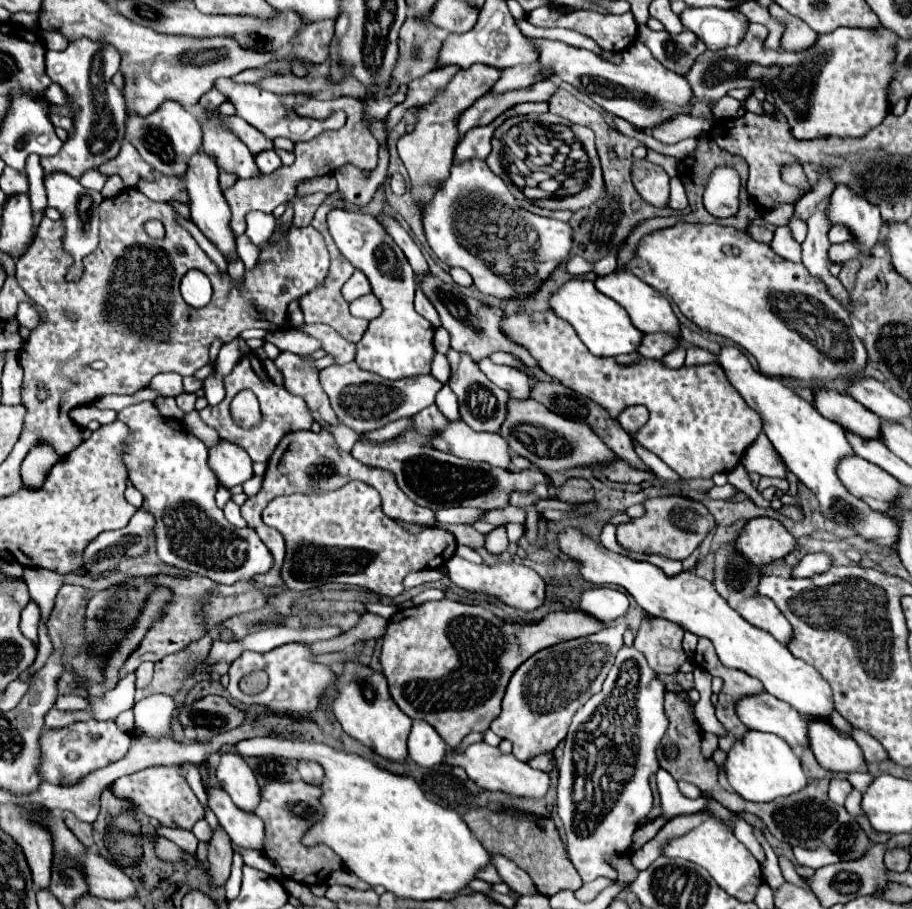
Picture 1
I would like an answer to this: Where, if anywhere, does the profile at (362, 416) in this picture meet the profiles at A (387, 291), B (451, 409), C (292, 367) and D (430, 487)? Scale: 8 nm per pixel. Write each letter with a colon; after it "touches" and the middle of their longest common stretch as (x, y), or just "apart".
A: touches (387, 378)
B: touches (437, 393)
C: touches (327, 397)
D: touches (423, 409)

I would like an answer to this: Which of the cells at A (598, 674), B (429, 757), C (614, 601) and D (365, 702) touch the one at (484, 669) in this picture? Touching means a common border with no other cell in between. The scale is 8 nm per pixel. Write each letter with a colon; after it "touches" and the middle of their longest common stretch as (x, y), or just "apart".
A: touches (534, 655)
B: touches (435, 730)
C: touches (590, 616)
D: touches (393, 698)

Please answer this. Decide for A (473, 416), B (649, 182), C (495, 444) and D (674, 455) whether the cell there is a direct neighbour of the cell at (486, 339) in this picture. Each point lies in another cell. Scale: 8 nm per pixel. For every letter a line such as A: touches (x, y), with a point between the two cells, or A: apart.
A: touches (465, 354)
B: apart
C: apart
D: touches (507, 337)

